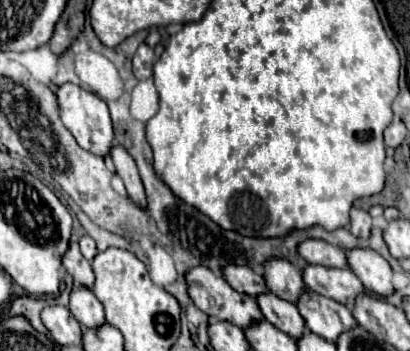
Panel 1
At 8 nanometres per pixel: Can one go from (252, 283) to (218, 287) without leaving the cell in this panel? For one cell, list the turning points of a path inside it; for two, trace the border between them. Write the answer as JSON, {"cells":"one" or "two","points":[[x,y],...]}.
{"cells":"two","points":[[220,274],[236,292],[256,297]]}

